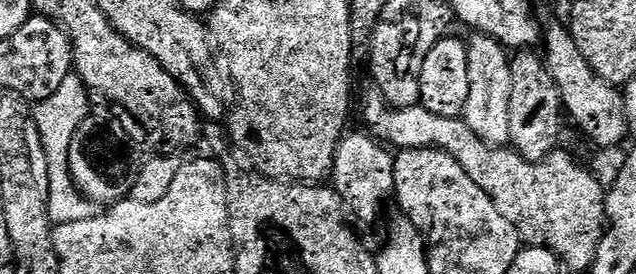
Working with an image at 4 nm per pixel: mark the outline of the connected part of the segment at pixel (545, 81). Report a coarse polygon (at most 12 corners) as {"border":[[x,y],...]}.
{"border":[[533,49],[510,59],[509,145],[539,162],[559,149],[564,111]]}

